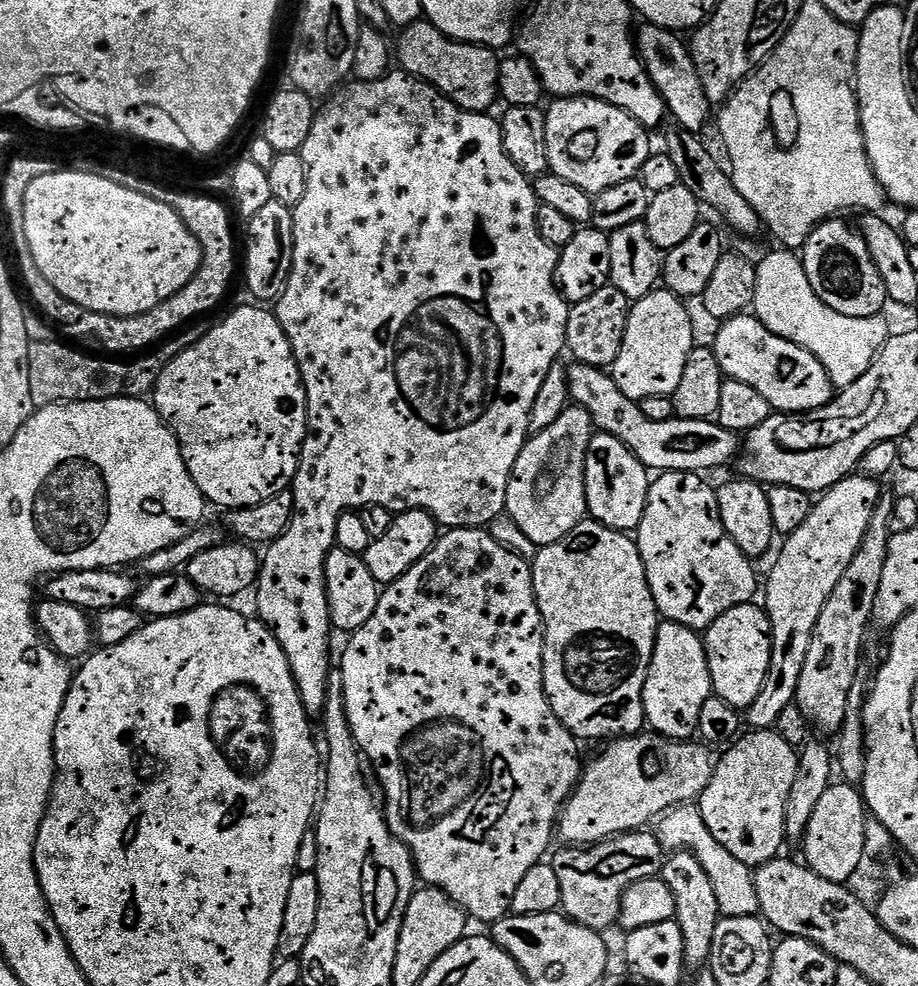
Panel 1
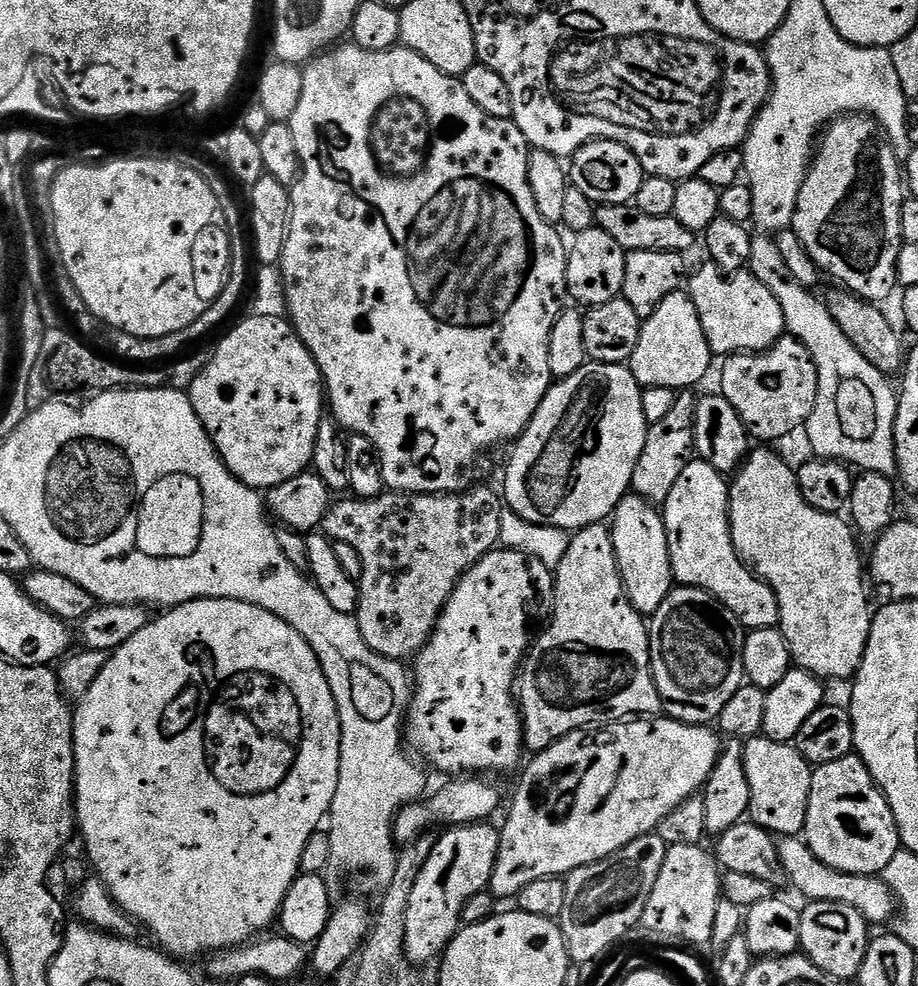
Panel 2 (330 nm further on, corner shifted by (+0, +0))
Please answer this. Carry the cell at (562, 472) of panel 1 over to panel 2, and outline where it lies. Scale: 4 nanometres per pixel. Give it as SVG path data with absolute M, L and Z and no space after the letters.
M585 363L584 367L579 368L574 374L557 379L553 383L546 398L542 398L542 406L538 406L534 418L528 423L520 439L511 445L512 457L508 460L508 469L504 472L504 488L502 487L502 499L505 505L512 508L514 514L518 514L518 518L522 518L526 522L534 522L538 526L554 526L569 534L591 524L607 521L615 512L620 499L629 495L634 466L638 466L638 457L642 455L642 446L646 446L646 434L649 427L646 422L646 414L642 414L642 389L632 371L623 364Z

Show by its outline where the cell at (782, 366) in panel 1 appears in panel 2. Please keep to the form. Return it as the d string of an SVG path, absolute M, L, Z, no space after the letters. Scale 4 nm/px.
M704 262L704 265L696 273L689 275L686 280L686 291L694 302L694 310L698 310L698 318L702 318L702 330L708 339L708 345L717 357L727 358L741 352L764 352L773 348L785 335L784 315L782 306L778 306L778 298L751 272L733 272L725 274L717 264Z

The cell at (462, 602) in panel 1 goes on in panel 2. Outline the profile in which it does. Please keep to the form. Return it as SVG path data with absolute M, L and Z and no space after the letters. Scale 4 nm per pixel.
M490 551L456 583L436 620L431 638L414 657L412 703L408 705L402 736L407 747L425 765L433 764L438 771L449 772L452 775L449 777L459 778L465 774L508 772L519 762L520 752L525 751L524 725L514 685L530 647L528 627L535 616L549 611L553 600L553 569L542 566L538 558L521 552Z

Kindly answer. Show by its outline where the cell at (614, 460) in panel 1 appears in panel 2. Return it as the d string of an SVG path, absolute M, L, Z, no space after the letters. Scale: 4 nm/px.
M629 494L620 499L615 512L612 513L610 531L614 542L616 565L628 601L636 607L641 616L651 618L658 610L658 606L666 602L674 587L664 517L658 511L657 505L643 500L638 495Z

